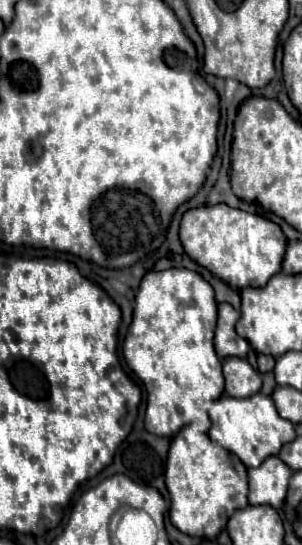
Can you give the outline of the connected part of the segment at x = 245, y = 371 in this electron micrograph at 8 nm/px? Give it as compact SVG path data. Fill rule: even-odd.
M225 358L223 376L225 376L225 394L227 396L247 398L261 390L261 374L247 360Z

